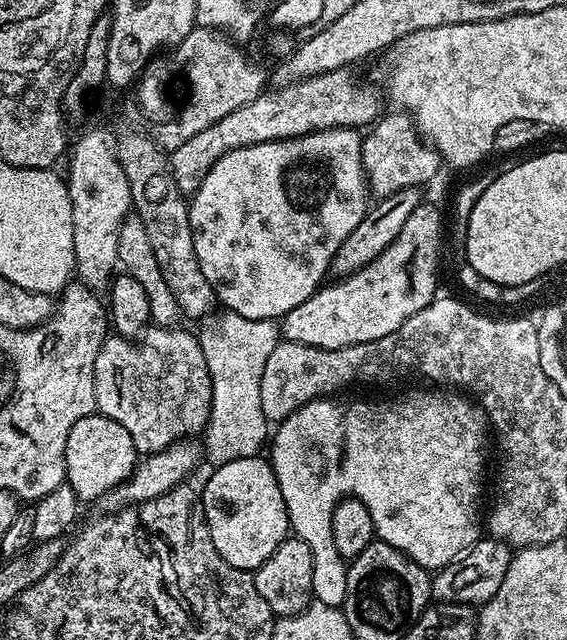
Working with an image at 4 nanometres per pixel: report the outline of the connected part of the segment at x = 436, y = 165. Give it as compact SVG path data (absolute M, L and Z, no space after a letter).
M385 114L367 128L366 134L360 141L362 165L364 175L368 178L368 189L377 200L390 197L390 193L398 193L402 189L423 188L423 183L430 182L439 173L440 167L442 168L440 155L420 138L420 132L417 131L411 115L392 114L396 115Z

